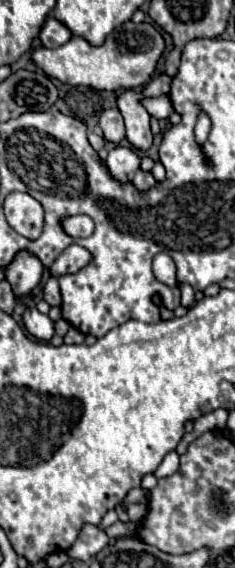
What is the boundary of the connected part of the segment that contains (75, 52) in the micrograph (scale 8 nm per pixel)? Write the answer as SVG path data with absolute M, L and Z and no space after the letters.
M126 21L124 25L120 25L118 29L114 29L102 45L90 45L88 41L84 41L84 37L72 37L68 43L64 43L62 47L56 49L44 49L38 47L32 51L30 59L50 77L66 83L66 85L88 85L92 89L106 89L106 91L126 91L126 89L136 89L142 87L150 75L156 69L156 63L160 59L160 55L164 53L164 37L162 33L152 25L152 23L138 23L134 25L132 21Z

